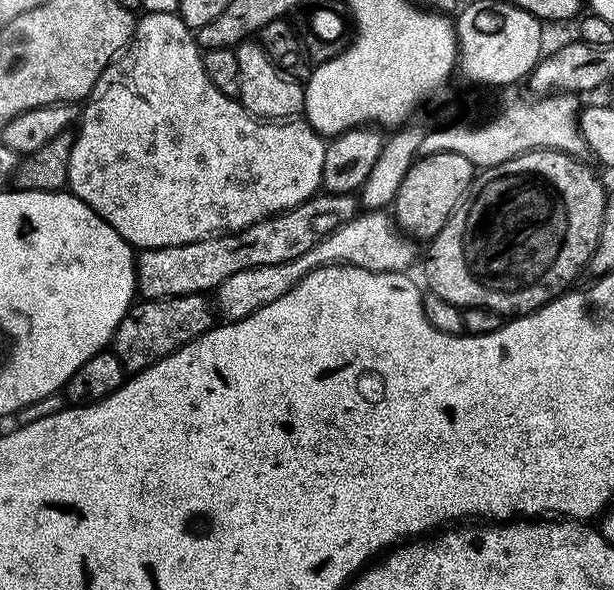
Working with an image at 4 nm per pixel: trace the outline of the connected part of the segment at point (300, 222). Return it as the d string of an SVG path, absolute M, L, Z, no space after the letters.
M319 192L291 210L271 214L269 218L263 218L261 222L238 230L235 234L219 234L192 244L141 251L136 258L137 293L149 300L217 291L218 285L228 280L228 276L244 272L244 268L275 266L296 260L296 256L304 256L308 248L316 248L320 240L358 217L359 213L359 199L354 194Z

